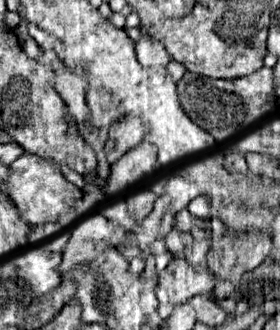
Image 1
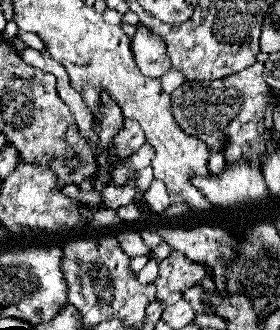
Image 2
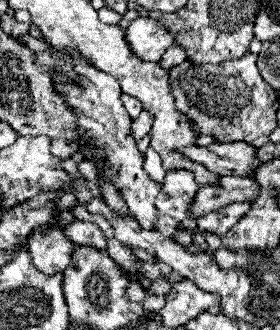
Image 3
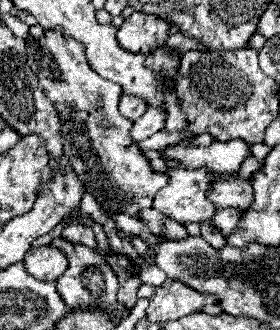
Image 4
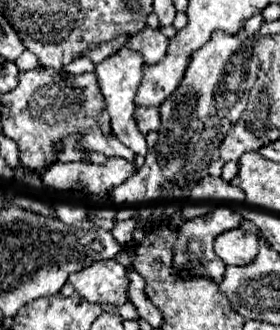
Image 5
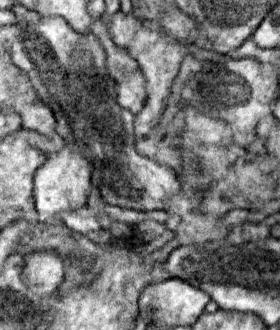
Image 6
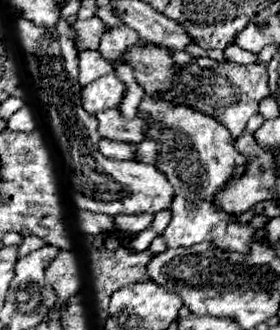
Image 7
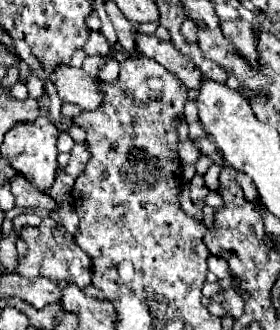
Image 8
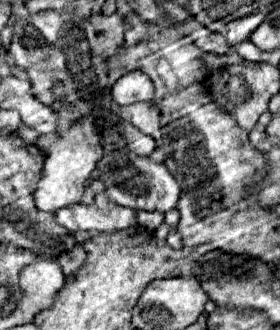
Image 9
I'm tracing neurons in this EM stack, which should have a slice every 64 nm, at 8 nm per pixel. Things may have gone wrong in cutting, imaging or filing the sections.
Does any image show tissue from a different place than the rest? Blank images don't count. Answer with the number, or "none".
8

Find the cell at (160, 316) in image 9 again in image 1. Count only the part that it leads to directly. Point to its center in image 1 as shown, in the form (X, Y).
(179, 283)

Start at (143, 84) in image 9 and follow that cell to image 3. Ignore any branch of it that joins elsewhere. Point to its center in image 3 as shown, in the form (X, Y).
(133, 106)

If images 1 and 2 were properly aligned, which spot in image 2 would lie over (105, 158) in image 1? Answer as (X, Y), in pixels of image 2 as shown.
(104, 163)

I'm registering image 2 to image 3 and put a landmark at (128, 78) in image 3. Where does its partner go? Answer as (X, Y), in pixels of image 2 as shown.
(130, 97)

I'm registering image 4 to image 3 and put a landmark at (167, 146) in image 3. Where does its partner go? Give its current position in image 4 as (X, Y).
(176, 148)

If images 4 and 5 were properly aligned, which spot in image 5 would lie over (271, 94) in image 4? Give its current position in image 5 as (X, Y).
(9, 110)

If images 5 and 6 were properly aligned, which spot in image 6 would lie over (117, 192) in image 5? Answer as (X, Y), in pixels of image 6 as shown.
(165, 175)

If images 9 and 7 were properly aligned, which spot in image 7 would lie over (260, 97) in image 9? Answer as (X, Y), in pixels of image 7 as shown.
(249, 99)

